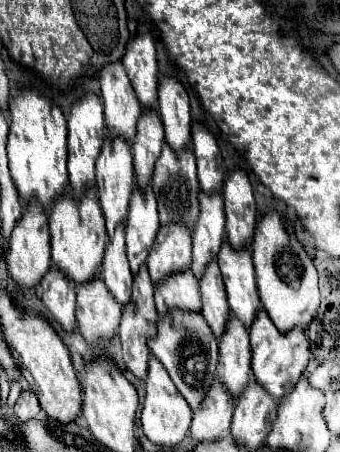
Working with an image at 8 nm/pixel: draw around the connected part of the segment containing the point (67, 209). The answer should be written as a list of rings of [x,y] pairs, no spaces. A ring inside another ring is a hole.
[[[69,189],[57,203],[51,207],[49,215],[49,231],[51,231],[51,259],[53,263],[73,281],[73,283],[85,283],[89,281],[101,267],[103,251],[107,243],[107,229],[105,229],[105,217],[99,207],[97,195],[85,195],[81,203],[73,203],[73,195],[69,195]]]

